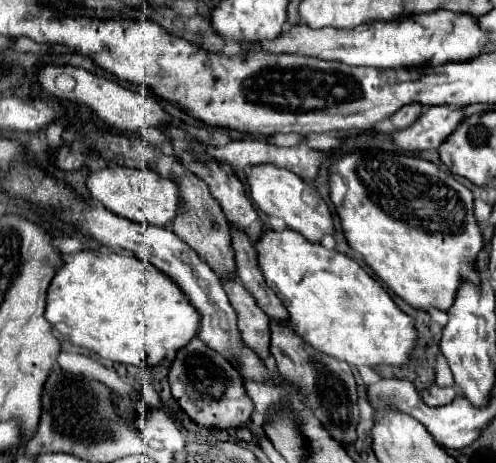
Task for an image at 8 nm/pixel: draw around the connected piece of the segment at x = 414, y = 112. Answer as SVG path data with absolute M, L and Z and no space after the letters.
M407 104L407 106L403 106L399 112L395 112L389 120L391 120L391 124L393 124L397 130L403 130L403 128L411 126L411 124L421 116L421 110L423 110L421 104Z

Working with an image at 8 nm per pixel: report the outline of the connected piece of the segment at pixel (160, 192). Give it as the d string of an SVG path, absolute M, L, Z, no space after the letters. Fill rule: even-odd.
M111 166L103 170L93 170L87 178L87 188L91 192L91 198L99 204L103 204L107 210L135 222L155 224L169 228L173 218L183 208L179 200L179 188L173 180L161 178L153 170L145 168L127 168L127 166Z

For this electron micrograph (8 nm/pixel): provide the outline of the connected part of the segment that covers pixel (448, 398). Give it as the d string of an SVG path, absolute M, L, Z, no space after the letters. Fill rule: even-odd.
M429 386L421 392L421 398L427 406L445 406L451 404L457 396L455 388L439 388L439 386Z

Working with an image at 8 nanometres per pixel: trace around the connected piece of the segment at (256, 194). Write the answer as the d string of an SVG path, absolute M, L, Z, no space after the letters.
M255 166L247 170L247 180L251 200L257 204L257 208L267 216L281 218L291 230L303 234L309 242L319 244L323 236L335 234L333 214L313 184L307 184L293 172L275 166Z

